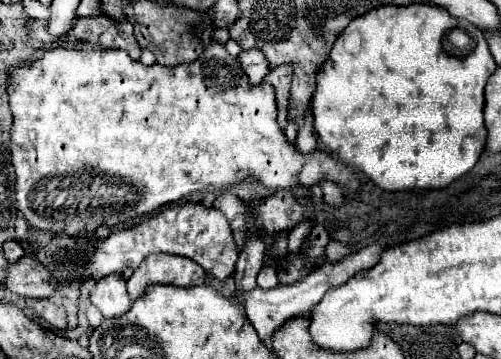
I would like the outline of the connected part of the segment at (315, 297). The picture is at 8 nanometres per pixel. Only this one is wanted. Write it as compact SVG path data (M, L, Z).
M381 238L375 244L369 244L349 256L345 256L339 262L327 262L323 266L313 268L305 278L301 278L299 282L291 284L291 286L275 286L271 290L263 290L263 288L255 288L249 294L243 294L239 300L245 304L247 314L251 324L255 326L261 342L269 342L273 336L273 330L277 330L281 324L285 324L285 320L299 316L299 314L309 314L311 306L317 304L321 300L321 294L325 294L325 290L329 290L329 286L337 286L341 282L347 282L353 274L357 274L357 270L369 270L369 266L373 266L373 262L377 262L377 254L385 248L385 244L391 244L391 240Z

